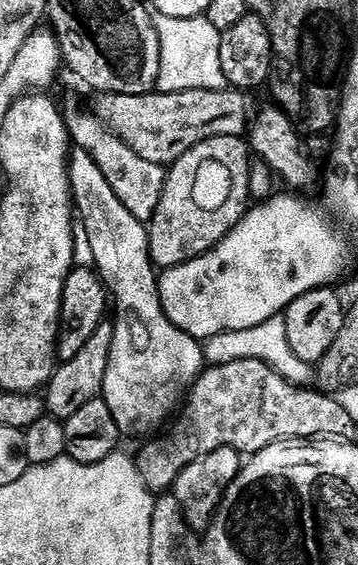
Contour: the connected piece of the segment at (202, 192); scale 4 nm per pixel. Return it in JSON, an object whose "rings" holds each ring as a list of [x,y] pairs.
{"rings":[[[175,161],[168,168],[163,185],[163,197],[159,197],[159,209],[155,209],[155,217],[147,225],[147,246],[154,267],[178,267],[185,263],[187,257],[207,253],[215,244],[221,243],[223,237],[227,237],[230,229],[239,225],[250,206],[249,191],[229,191],[229,187],[181,187],[181,163]]]}

